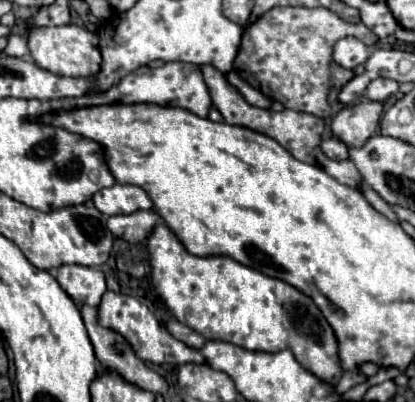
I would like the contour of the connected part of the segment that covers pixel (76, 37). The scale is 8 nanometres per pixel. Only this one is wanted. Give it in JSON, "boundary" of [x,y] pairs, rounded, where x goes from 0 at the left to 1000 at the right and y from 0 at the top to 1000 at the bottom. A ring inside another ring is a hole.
{"boundary":[[[183,60],[159,65],[101,65],[101,70],[72,70],[63,80],[67,124],[82,154],[140,189],[227,189],[241,174],[241,124],[236,124],[236,85],[217,80]]]}

